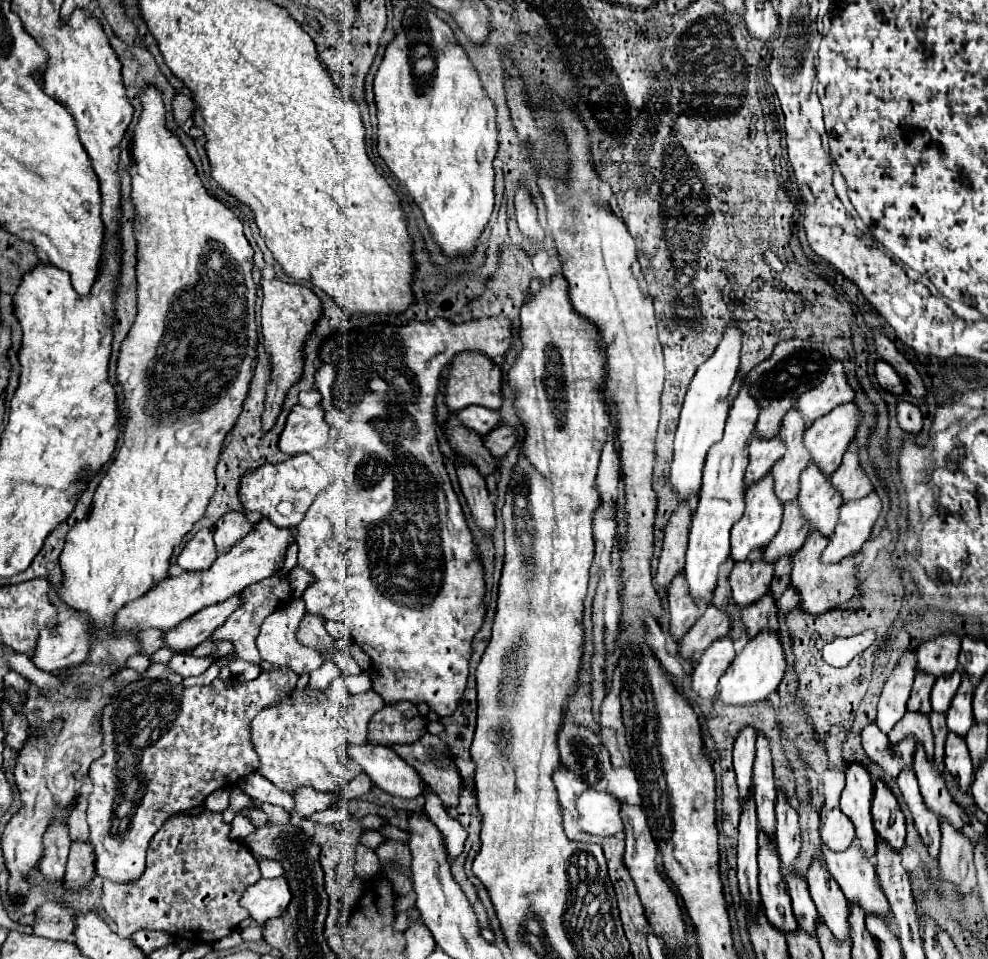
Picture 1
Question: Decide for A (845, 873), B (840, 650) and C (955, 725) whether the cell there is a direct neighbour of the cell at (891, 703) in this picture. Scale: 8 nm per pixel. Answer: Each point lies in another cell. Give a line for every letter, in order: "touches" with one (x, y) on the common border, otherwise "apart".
A: apart
B: apart
C: apart

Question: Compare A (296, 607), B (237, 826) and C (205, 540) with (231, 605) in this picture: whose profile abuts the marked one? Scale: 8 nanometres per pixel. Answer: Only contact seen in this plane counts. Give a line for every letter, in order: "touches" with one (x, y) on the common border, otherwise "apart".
A: apart
B: apart
C: apart

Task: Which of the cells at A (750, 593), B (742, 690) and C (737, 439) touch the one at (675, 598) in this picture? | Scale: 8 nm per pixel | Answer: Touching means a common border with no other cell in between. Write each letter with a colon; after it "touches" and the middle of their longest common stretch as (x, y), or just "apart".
A: apart
B: apart
C: touches (690, 592)

